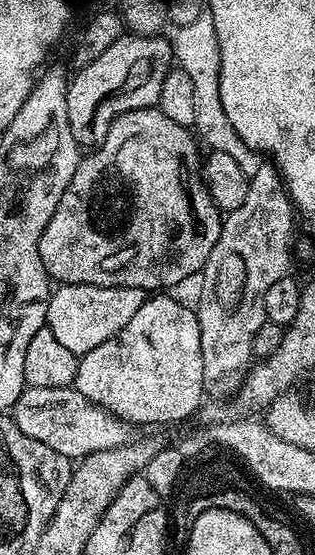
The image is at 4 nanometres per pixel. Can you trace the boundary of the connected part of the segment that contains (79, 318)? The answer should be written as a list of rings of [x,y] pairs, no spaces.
[[[65,283],[56,286],[48,301],[46,326],[74,355],[82,357],[89,349],[97,349],[109,337],[116,335],[129,321],[133,313],[149,297],[148,292],[132,287],[98,287]]]

